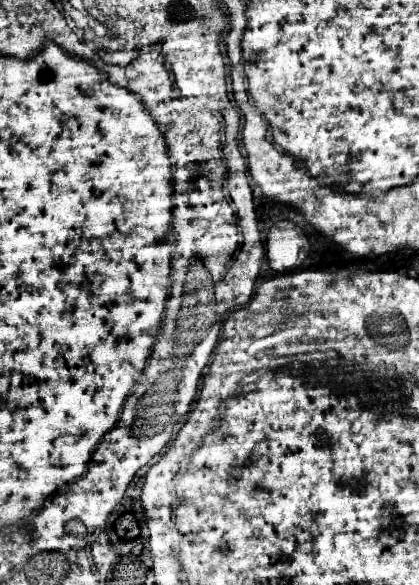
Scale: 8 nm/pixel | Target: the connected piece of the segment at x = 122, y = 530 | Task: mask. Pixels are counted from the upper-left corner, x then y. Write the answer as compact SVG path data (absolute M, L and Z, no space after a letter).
M122 514L118 520L116 520L116 532L122 540L132 540L132 538L138 538L140 536L140 524L136 520L134 514Z

